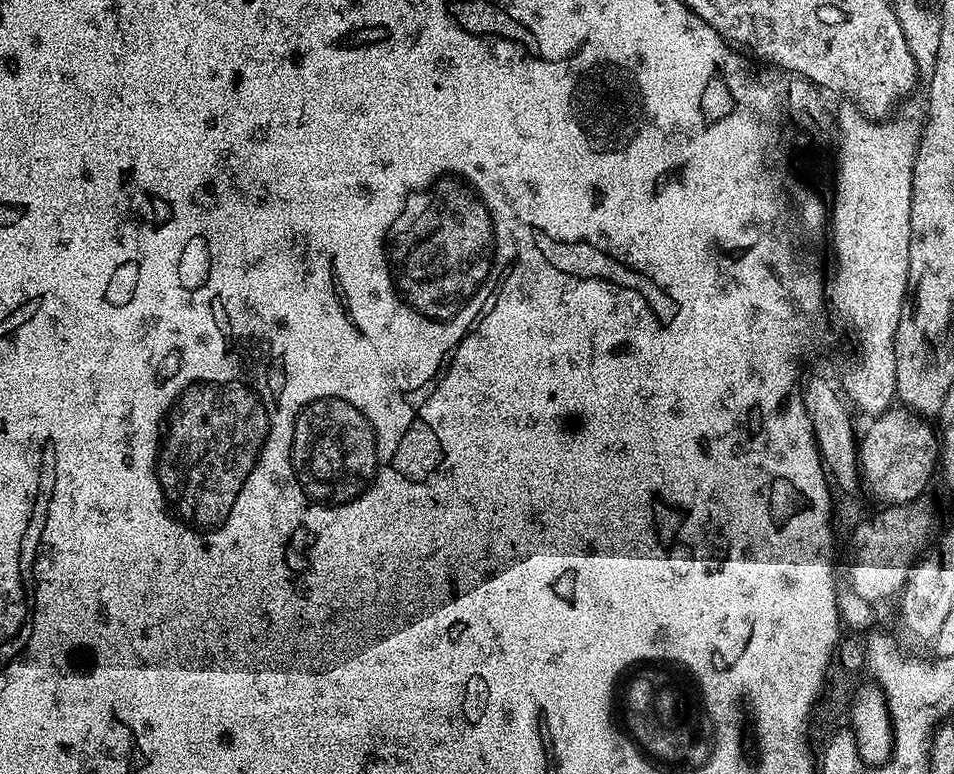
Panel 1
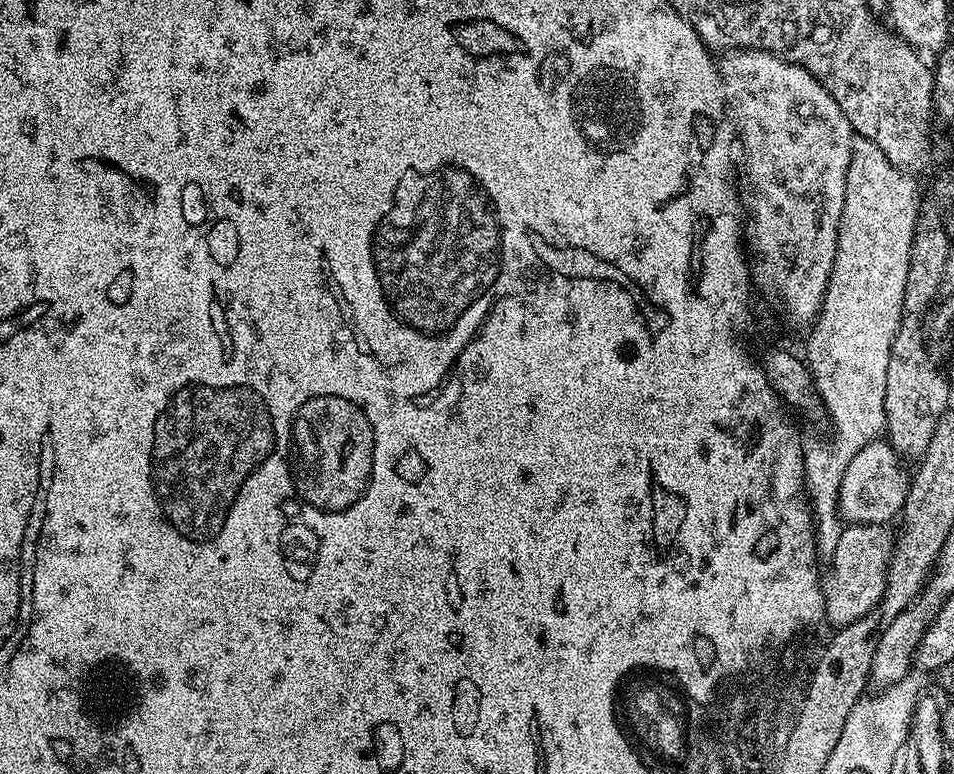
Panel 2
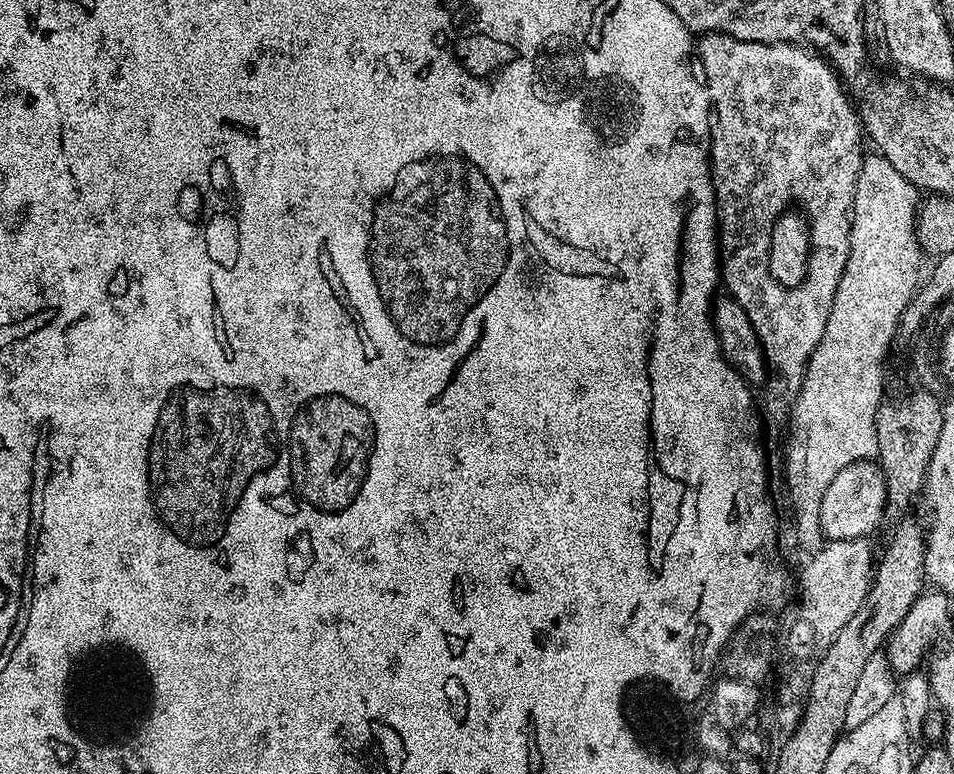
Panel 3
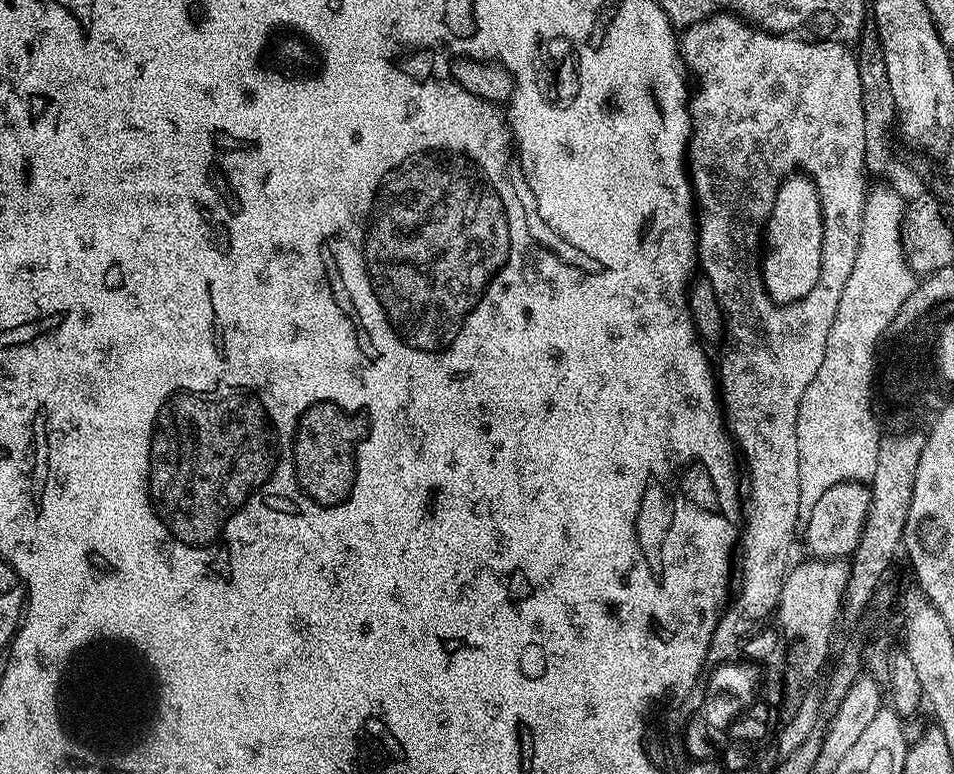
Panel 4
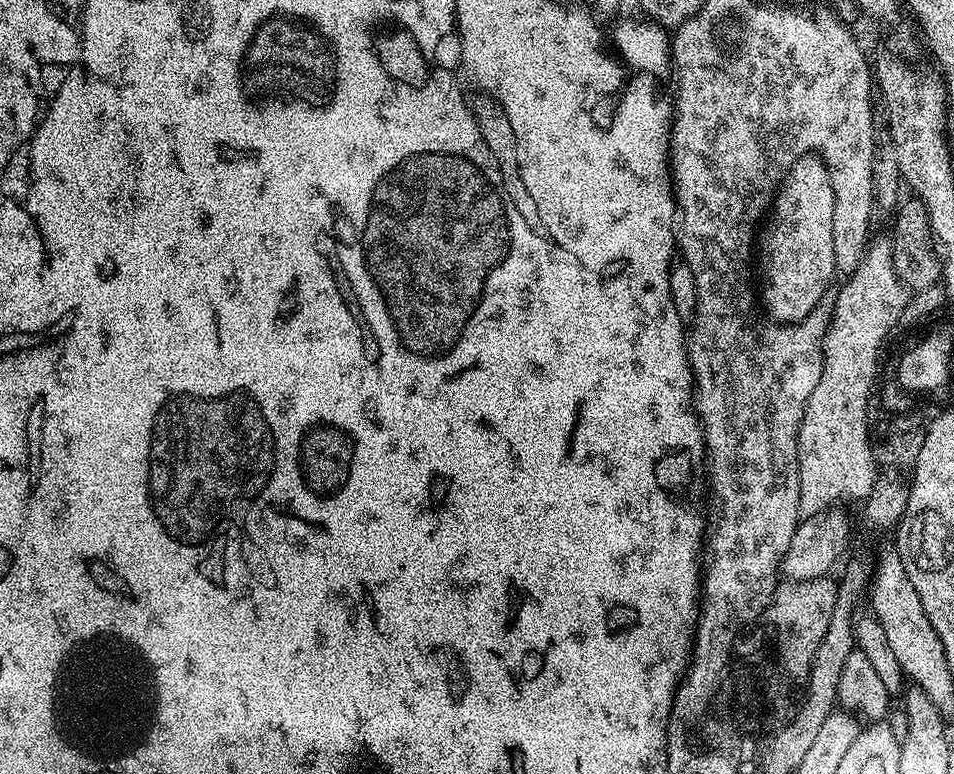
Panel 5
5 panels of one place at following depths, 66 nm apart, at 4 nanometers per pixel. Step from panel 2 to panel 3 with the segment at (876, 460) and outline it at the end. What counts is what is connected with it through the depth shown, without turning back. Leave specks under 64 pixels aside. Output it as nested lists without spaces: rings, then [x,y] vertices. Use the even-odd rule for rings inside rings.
[[[859,460],[846,466],[823,495],[819,518],[828,540],[865,539],[879,526],[887,511],[884,472],[879,463]]]

